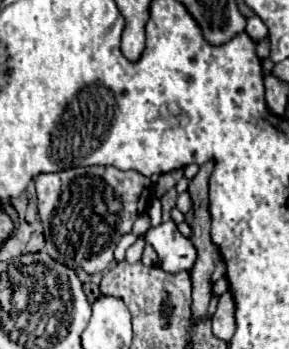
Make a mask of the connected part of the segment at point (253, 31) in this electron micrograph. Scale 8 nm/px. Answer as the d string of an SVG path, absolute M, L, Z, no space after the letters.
M251 17L251 19L247 19L247 35L249 35L255 43L259 43L259 41L263 41L263 39L269 35L269 31L267 31L265 23L263 23L259 17Z

